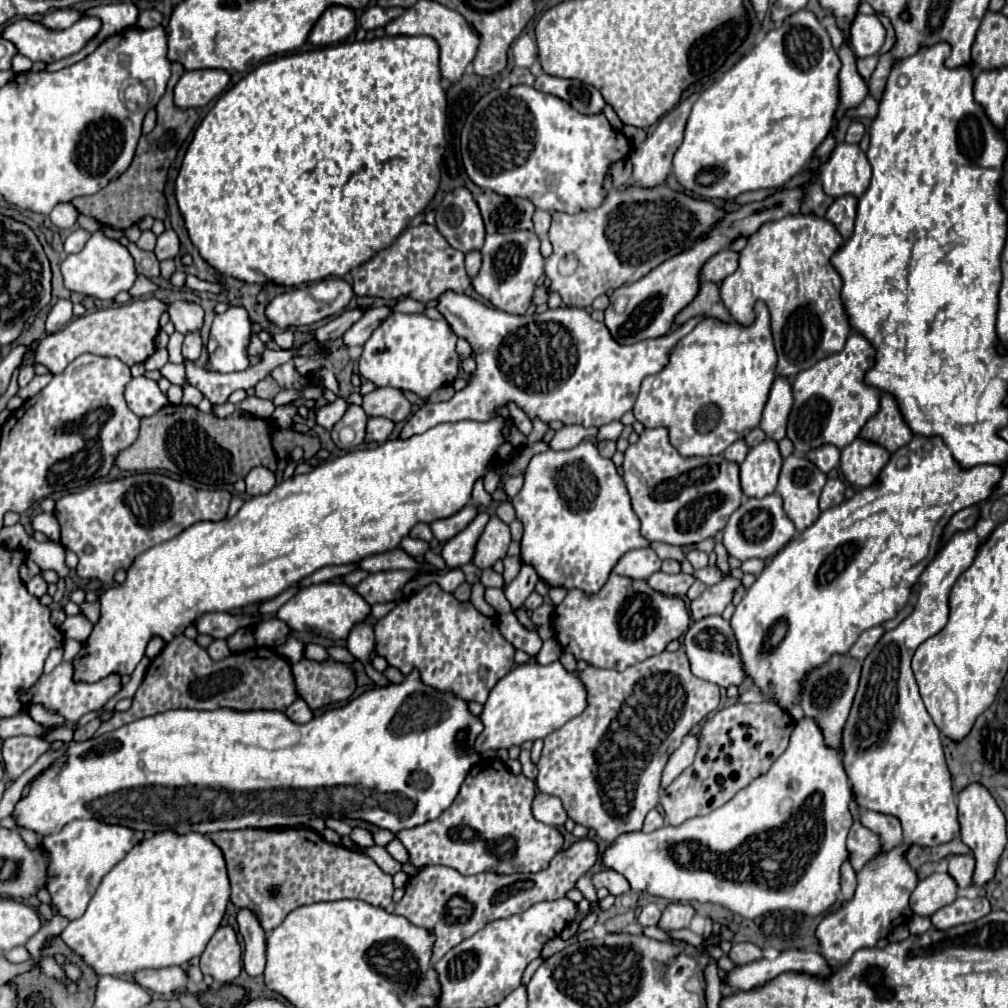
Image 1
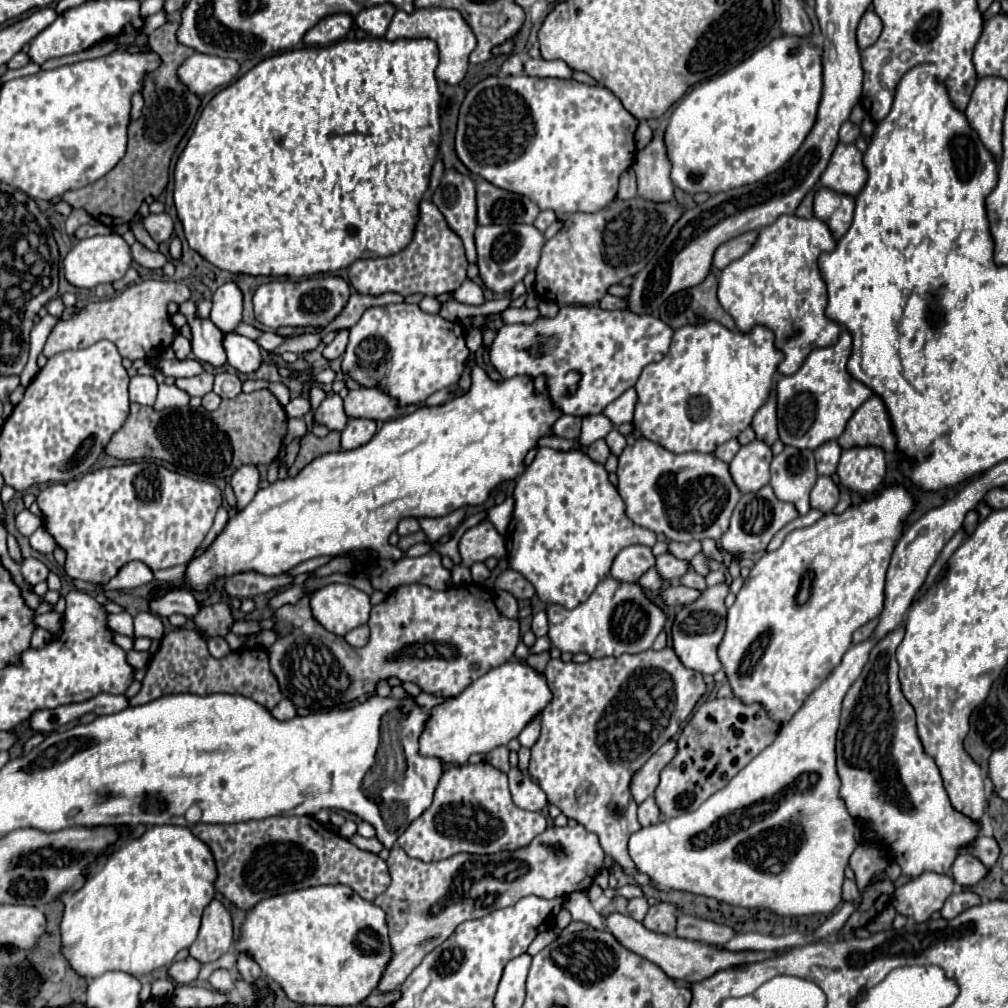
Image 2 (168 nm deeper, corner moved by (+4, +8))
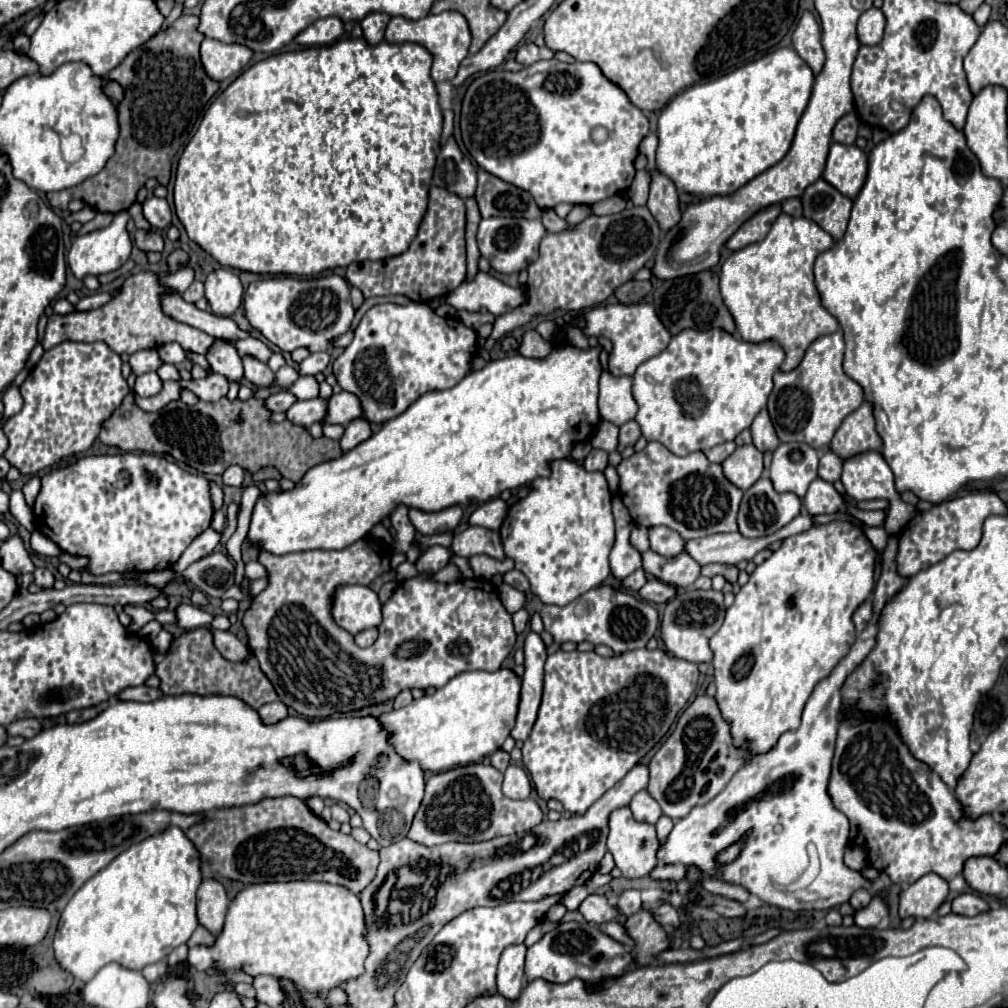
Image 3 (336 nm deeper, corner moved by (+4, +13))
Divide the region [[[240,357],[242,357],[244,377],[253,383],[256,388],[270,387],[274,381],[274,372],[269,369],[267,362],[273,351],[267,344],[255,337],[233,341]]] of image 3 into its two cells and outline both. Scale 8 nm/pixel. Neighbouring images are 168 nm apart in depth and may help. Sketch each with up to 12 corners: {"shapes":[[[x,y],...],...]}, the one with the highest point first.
{"shapes":[[[255,337],[233,341],[240,357],[267,363],[274,353]],[[251,354],[242,357],[244,377],[256,388],[270,387],[274,372]]]}

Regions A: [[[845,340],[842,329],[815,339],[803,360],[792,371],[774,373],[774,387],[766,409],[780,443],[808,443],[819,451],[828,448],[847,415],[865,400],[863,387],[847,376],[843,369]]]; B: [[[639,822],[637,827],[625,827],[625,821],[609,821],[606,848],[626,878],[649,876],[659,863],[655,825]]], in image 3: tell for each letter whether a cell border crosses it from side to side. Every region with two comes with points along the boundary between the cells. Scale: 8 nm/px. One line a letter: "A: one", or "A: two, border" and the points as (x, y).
A: one
B: one

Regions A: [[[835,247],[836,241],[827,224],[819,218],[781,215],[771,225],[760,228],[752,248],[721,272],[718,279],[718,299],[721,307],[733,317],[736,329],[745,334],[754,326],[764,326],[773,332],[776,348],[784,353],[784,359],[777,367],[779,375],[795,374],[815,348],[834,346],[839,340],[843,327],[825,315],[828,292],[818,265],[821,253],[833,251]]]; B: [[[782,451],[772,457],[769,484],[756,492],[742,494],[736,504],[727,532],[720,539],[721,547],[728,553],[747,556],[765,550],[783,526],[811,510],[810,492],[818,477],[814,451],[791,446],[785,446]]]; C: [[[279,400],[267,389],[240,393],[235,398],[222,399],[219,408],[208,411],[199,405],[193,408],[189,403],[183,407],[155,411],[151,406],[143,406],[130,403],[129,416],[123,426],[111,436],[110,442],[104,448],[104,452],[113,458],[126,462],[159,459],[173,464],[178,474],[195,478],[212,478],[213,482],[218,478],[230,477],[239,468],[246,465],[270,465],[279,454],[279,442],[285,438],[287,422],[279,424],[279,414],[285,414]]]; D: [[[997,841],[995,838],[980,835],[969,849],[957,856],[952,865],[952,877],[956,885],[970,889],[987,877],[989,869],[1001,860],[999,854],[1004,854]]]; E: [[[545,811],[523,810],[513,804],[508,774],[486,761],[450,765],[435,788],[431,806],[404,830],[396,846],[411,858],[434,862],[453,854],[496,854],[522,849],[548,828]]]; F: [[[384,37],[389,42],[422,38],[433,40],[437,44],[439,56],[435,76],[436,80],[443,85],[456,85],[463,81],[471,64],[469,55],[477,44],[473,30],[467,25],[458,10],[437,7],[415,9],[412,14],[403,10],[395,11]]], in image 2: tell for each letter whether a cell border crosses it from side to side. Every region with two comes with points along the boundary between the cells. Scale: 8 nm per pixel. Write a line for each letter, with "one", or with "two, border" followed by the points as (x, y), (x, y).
A: one
B: two, border (769, 483), (774, 494), (779, 499), (788, 501), (800, 515)
C: one
D: two, border (966, 850), (970, 851), (988, 869)
E: one
F: one

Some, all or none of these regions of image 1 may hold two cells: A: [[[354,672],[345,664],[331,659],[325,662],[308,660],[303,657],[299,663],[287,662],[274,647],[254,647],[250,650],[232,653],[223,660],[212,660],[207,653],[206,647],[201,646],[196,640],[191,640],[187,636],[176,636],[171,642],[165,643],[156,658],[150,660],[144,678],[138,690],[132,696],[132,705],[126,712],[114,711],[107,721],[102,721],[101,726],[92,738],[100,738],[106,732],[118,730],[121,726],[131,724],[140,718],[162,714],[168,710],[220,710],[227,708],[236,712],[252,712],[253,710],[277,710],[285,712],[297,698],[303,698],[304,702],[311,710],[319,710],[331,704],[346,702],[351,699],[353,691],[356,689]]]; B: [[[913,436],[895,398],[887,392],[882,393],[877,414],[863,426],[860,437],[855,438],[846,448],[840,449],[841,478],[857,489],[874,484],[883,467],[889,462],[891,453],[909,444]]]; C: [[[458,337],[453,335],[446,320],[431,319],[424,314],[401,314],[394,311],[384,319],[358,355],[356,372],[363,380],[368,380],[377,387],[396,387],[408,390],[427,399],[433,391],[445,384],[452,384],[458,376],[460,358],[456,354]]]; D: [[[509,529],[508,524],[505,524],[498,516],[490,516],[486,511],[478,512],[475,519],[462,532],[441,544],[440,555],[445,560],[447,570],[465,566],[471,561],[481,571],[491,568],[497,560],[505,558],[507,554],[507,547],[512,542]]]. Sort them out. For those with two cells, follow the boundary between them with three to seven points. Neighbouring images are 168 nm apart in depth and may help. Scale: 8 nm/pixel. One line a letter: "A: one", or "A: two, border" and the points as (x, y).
A: two, border (292, 665), (291, 673), (294, 678), (296, 692), (300, 696)
B: two, border (859, 437), (870, 439), (882, 445), (890, 453)
C: one
D: two, border (490, 516), (475, 543), (472, 560)

